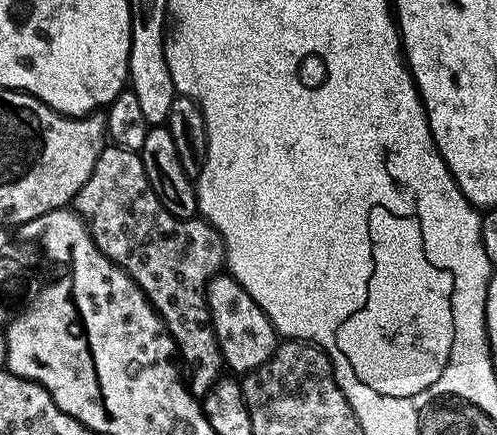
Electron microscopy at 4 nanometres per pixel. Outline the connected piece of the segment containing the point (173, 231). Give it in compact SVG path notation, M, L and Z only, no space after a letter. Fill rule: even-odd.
M114 144L104 145L101 156L97 156L97 164L93 164L89 180L85 180L85 184L81 184L81 192L75 194L73 209L87 225L87 231L91 233L91 239L97 244L99 251L109 261L116 262L127 271L163 318L163 323L167 325L171 339L175 342L178 357L189 375L191 393L196 396L209 393L225 370L223 353L219 351L219 341L211 323L207 303L207 285L224 269L227 260L225 244L217 228L213 228L201 216L173 216L161 204L161 200L157 200L157 192L153 192L149 176L145 176L145 164L141 164L139 151L127 150L124 146ZM154 258L160 258L163 266L158 266Z

